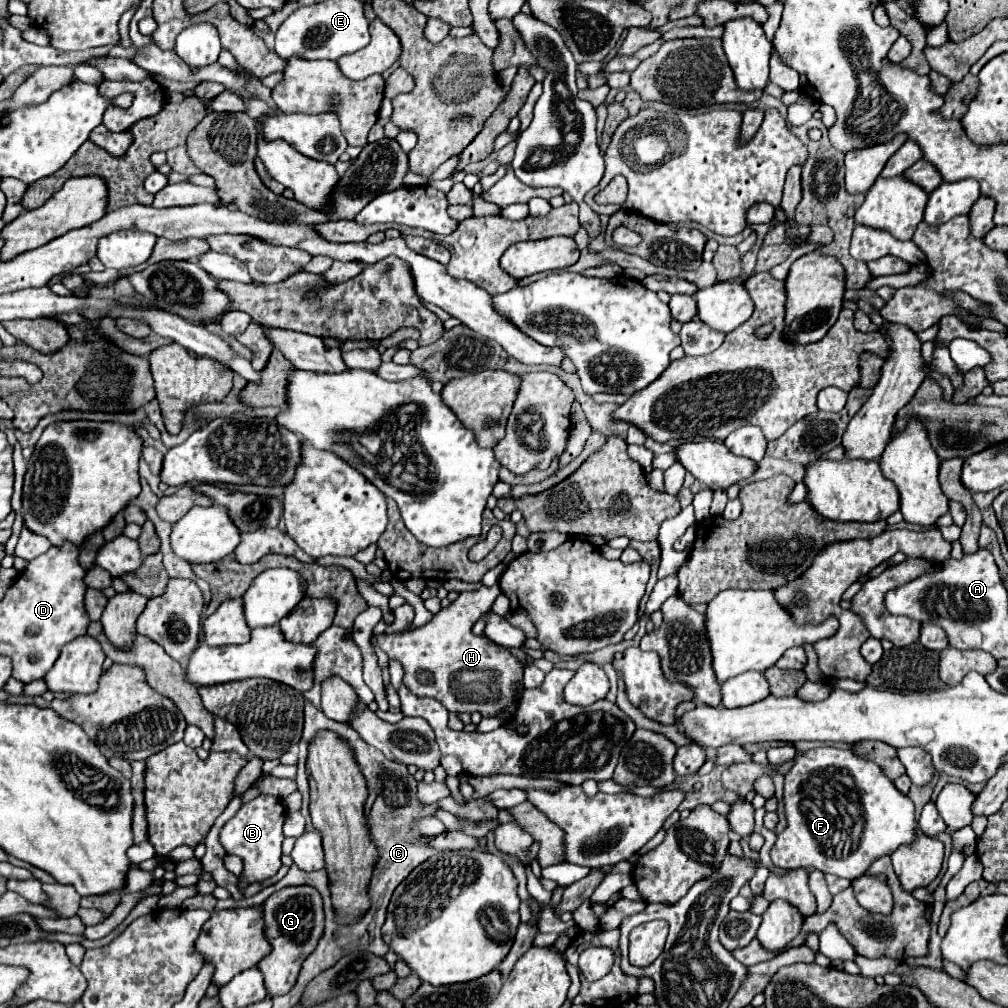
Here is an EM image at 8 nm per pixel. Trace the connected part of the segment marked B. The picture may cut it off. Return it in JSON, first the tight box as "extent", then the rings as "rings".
{"extent":[218,794,286,892],"rings":[[[260,794],[254,800],[242,804],[242,808],[236,812],[236,816],[230,818],[222,826],[218,838],[220,838],[220,844],[224,846],[226,854],[240,856],[244,862],[242,874],[238,876],[238,890],[240,892],[244,892],[244,888],[248,884],[262,882],[280,870],[280,866],[282,866],[280,846],[284,840],[284,834],[282,834],[284,818],[286,818],[286,812],[284,812],[282,800],[276,800],[274,796]]]}

